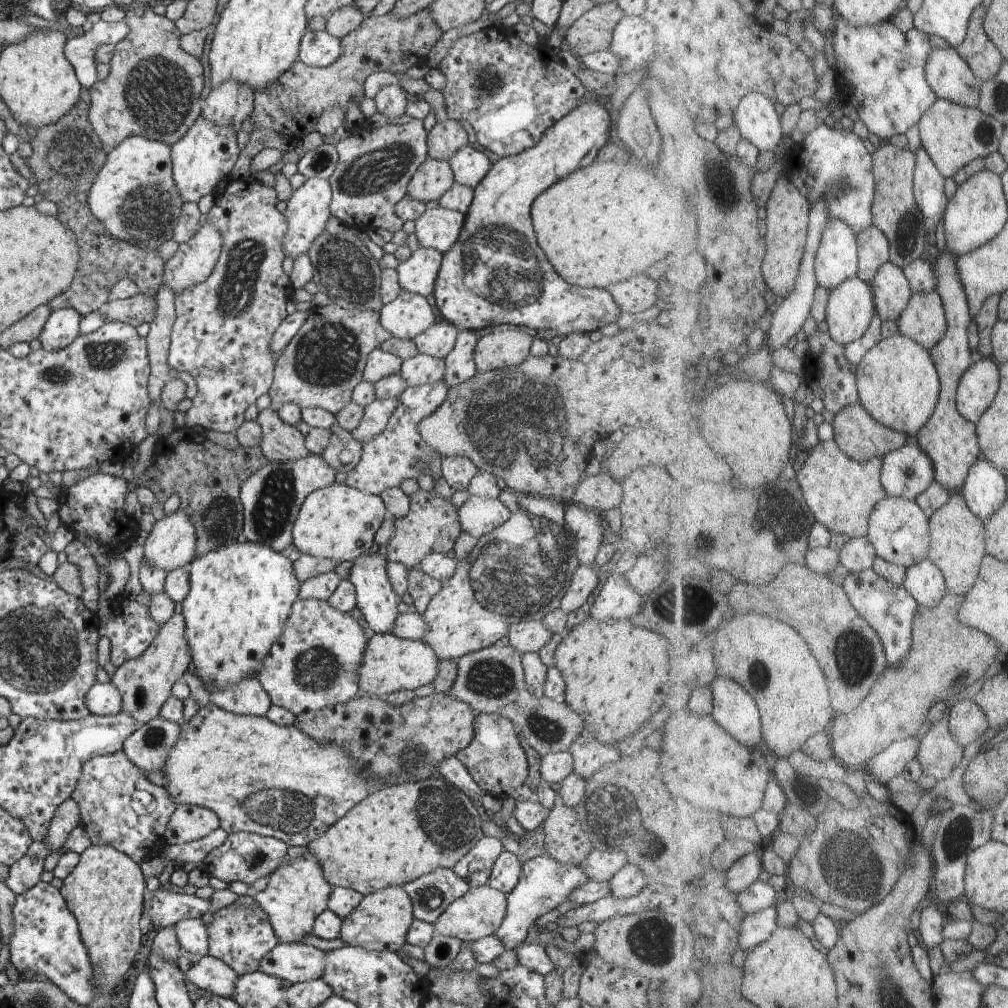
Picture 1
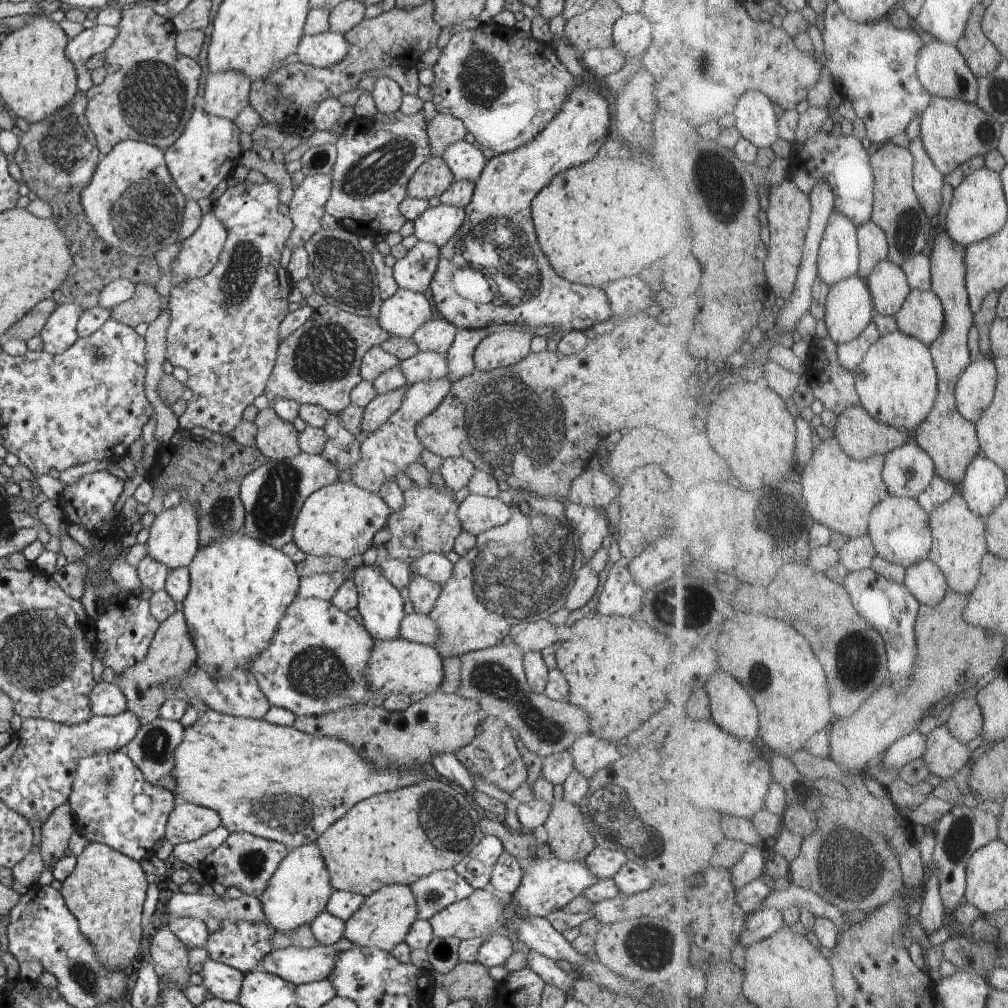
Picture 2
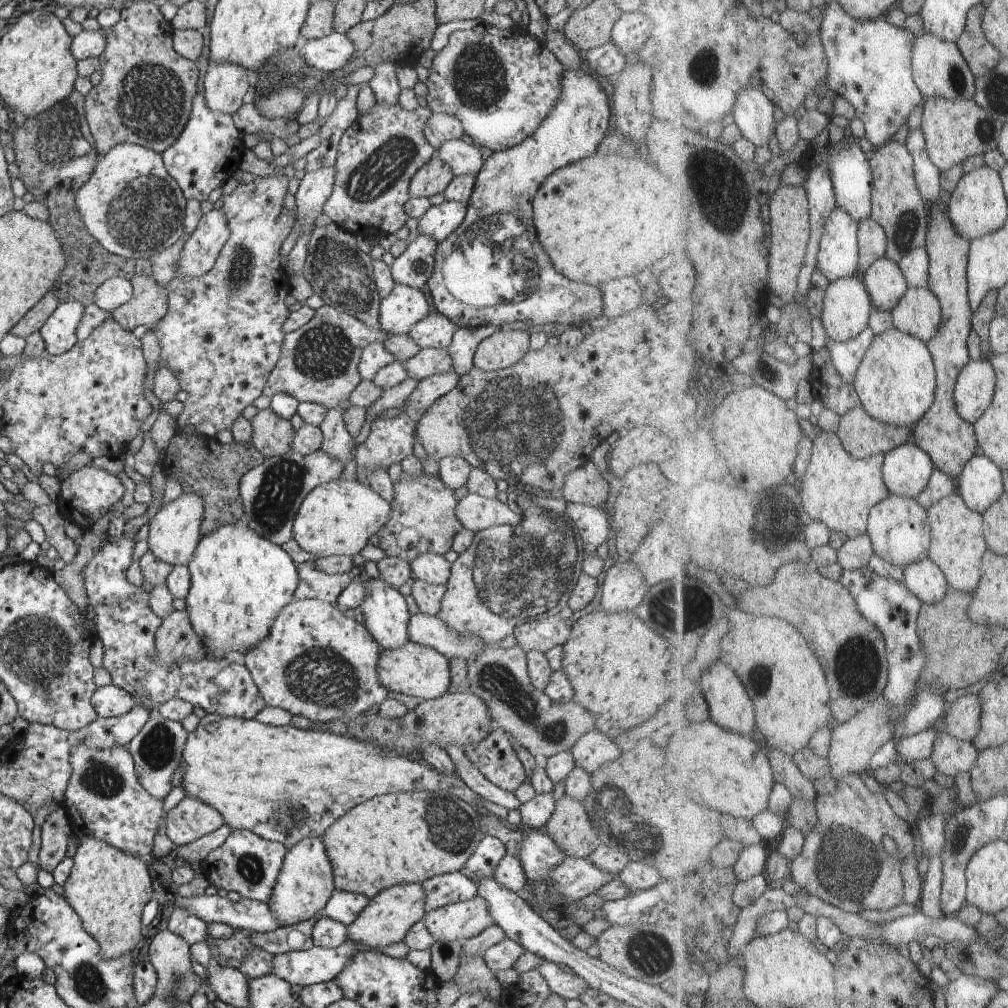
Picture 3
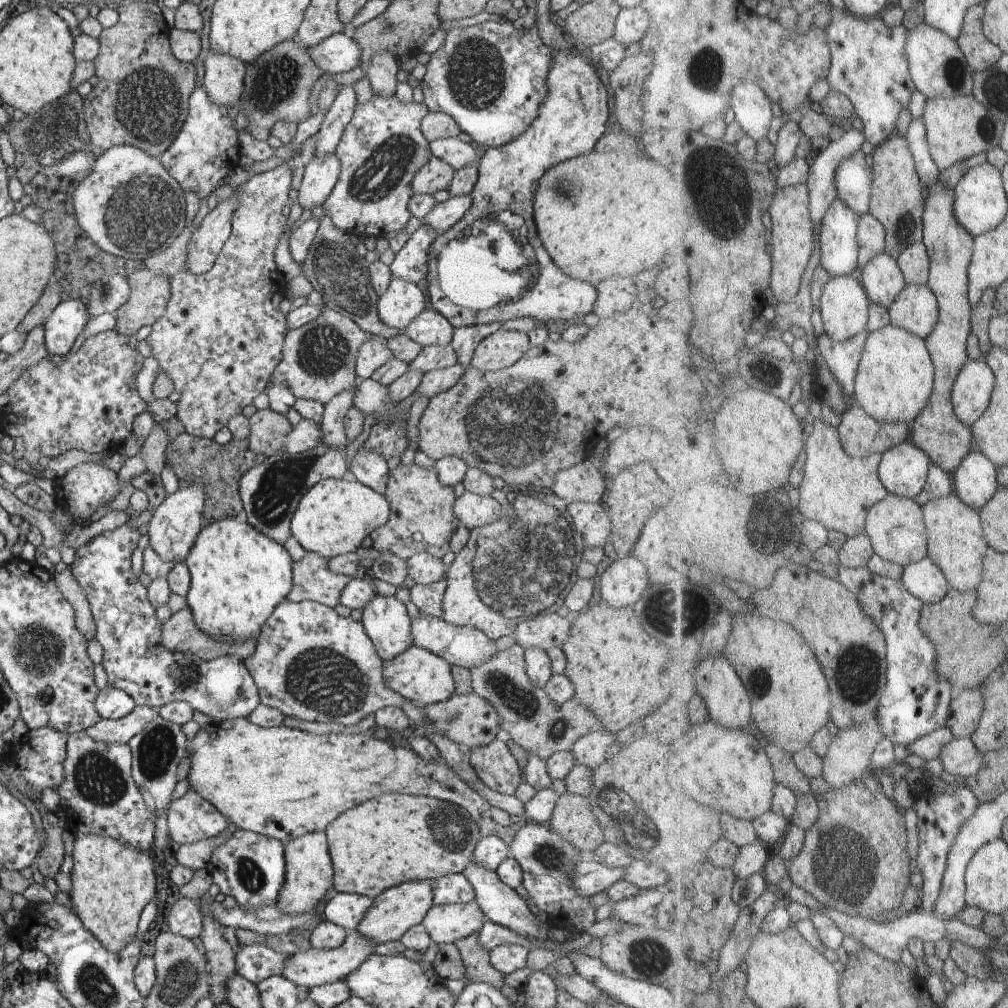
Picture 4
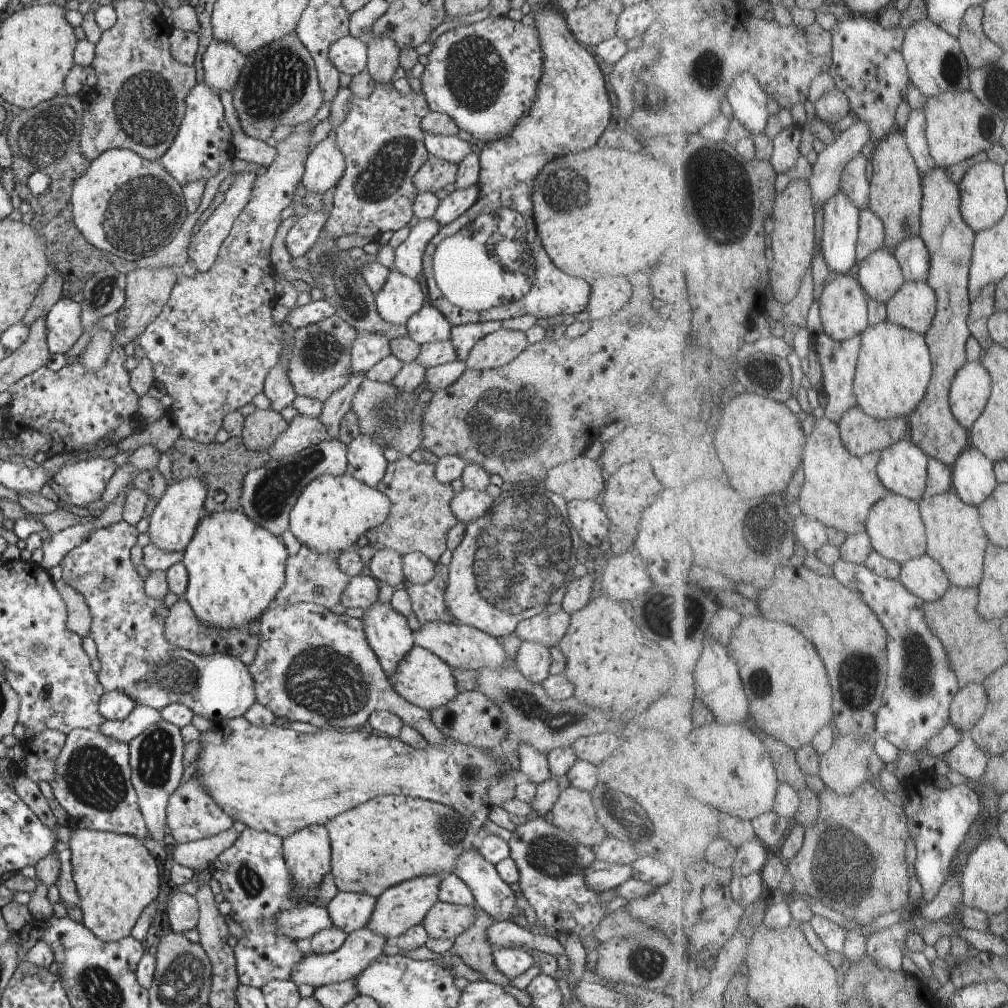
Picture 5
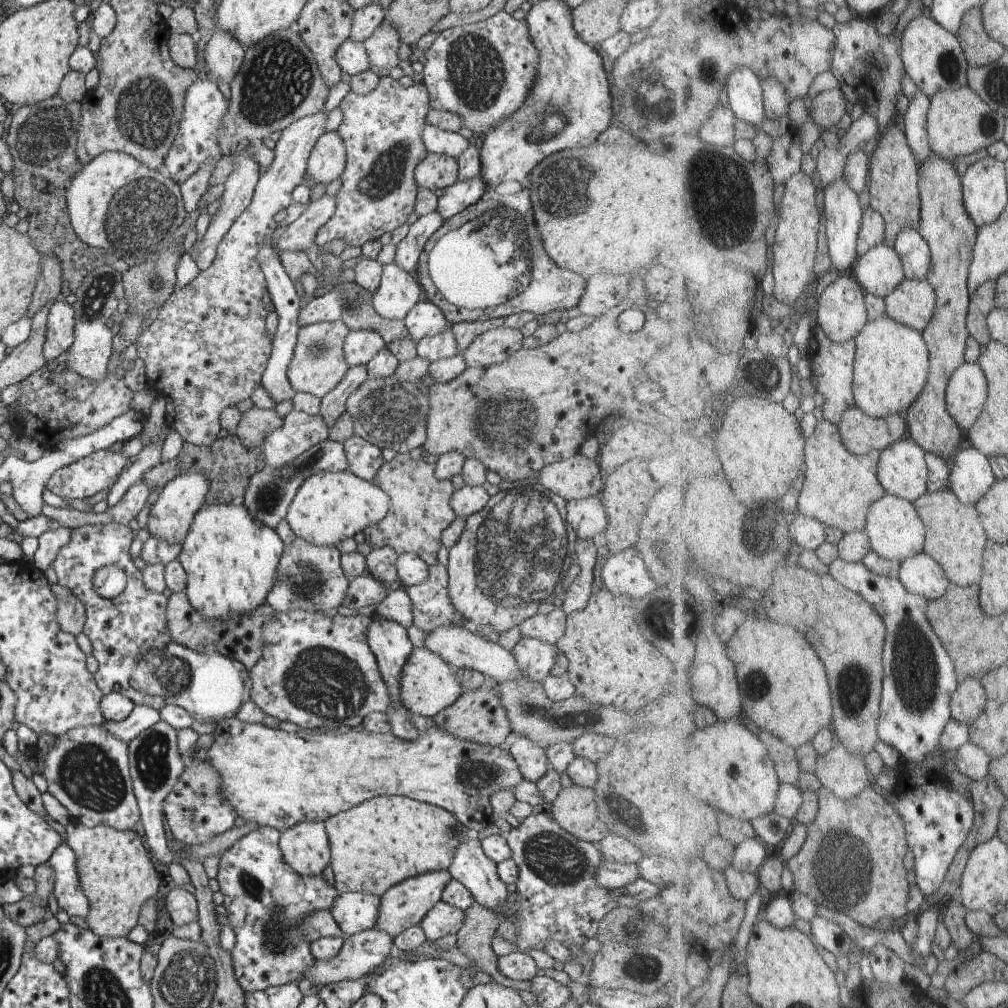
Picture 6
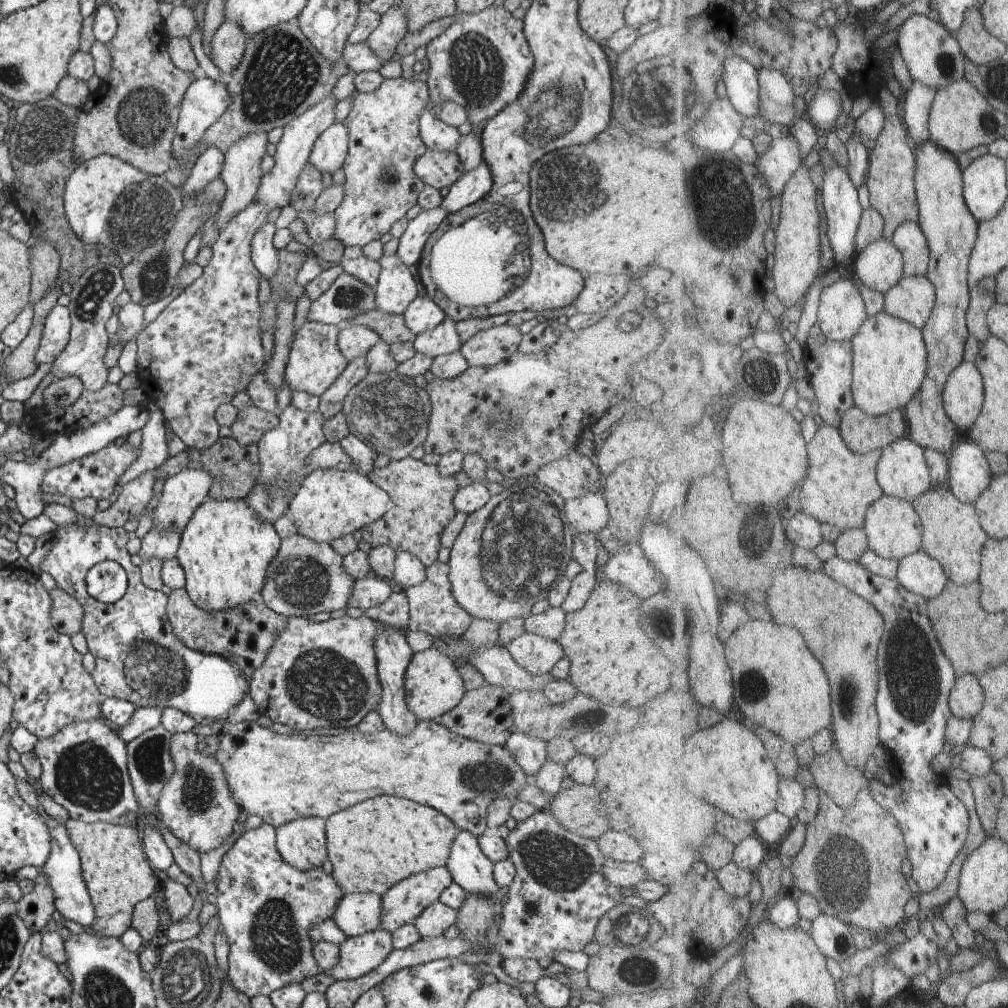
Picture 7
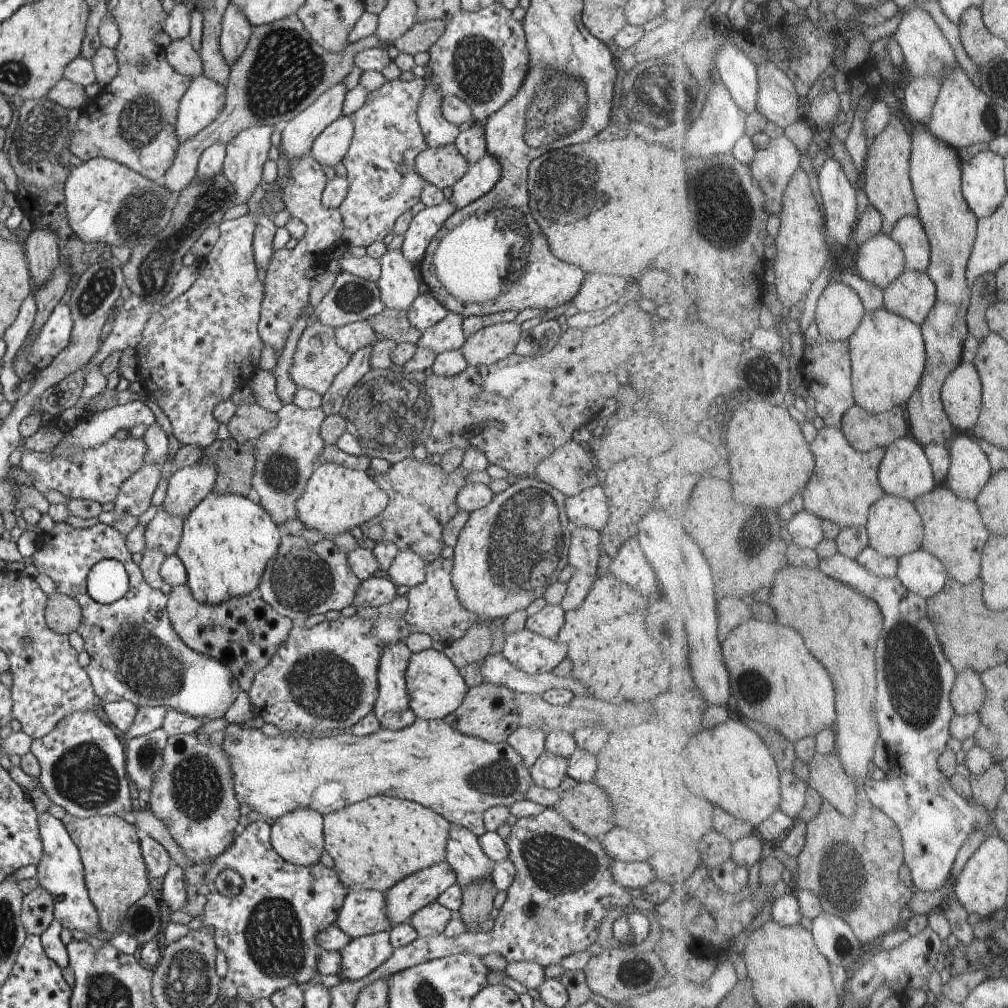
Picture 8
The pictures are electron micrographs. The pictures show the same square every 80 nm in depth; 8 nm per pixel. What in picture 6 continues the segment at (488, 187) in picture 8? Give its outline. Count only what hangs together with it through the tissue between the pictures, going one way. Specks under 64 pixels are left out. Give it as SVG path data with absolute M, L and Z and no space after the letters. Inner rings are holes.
M478 174L467 181L457 181L446 188L446 193L439 198L436 212L443 220L448 220L465 208L476 204L484 194L485 182Z

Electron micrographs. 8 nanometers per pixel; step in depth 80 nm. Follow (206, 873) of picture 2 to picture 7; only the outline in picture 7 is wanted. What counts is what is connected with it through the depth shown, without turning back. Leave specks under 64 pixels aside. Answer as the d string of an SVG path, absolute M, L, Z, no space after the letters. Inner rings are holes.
M262 823L255 829L247 829L232 848L223 856L218 874L214 879L220 918L220 931L228 936L230 954L228 957L228 980L240 992L249 997L269 995L273 990L292 983L301 983L304 978L316 976L320 968L313 955L313 943L309 932L313 926L327 918L333 918L343 890L336 884L333 875L328 875L322 867L301 871L288 864L275 845L276 828Z

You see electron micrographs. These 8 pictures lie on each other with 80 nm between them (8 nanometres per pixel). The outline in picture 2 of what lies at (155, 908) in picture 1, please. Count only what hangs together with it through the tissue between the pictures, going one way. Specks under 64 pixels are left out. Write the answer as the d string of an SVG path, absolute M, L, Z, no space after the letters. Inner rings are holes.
M178 890L172 893L165 907L170 920L182 917L206 920L212 916L220 921L232 919L268 923L261 900L254 895L242 895L237 899L222 899L216 894L214 896L199 893L191 895Z

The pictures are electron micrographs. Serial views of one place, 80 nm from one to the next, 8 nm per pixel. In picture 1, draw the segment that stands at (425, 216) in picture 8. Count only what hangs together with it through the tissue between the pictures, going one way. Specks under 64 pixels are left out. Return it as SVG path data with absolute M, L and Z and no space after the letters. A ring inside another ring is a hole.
M418 246L418 250L396 268L401 290L424 297L434 293L442 256L438 250Z

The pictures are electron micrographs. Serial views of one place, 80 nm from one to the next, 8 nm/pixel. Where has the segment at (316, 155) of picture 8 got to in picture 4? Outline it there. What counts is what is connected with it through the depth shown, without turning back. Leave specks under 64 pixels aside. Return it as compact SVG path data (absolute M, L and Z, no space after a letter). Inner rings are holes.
M334 155L321 157L316 156L305 166L301 186L298 190L297 202L303 209L311 210L316 205L321 205L330 196L336 182L338 182L341 171L339 158Z

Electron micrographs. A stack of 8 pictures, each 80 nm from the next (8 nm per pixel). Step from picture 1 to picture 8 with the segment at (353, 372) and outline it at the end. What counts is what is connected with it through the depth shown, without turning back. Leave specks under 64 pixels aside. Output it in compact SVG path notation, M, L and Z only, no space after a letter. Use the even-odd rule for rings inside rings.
M320 321L308 325L302 332L296 351L292 356L290 367L290 378L297 388L306 388L323 395L334 382L334 377L346 368L351 356L340 348L336 340L334 329L328 325L323 325Z

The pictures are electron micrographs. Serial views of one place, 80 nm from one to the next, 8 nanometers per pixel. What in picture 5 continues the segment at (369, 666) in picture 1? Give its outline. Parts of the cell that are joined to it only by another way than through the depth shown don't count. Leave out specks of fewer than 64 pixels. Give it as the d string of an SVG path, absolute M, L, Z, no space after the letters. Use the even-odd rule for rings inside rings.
M416 644L406 653L388 678L394 690L402 698L428 712L449 703L459 693L451 666L433 652Z

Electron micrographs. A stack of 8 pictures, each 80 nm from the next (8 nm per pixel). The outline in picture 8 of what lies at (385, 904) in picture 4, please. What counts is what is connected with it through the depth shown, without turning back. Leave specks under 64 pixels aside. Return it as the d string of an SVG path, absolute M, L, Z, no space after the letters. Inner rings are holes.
M445 860L399 880L385 892L391 928L408 922L415 912L437 901L456 882L455 872Z

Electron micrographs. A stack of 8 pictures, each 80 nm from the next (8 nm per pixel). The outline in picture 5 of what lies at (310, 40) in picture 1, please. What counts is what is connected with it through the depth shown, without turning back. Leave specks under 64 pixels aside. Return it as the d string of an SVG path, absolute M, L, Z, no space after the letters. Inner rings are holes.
M350 34L335 40L327 55L332 66L344 74L357 75L366 70L367 44Z

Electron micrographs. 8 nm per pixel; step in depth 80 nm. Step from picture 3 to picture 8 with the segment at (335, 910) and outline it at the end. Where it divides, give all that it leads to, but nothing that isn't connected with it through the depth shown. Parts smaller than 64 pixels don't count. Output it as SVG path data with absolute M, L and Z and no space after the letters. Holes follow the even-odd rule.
M374 889L350 891L334 924L351 939L389 931L385 893Z

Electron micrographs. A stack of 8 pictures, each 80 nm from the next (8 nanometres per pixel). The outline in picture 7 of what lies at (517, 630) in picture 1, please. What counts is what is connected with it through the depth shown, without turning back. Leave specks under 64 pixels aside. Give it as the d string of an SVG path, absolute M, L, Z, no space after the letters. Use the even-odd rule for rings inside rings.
M550 607L543 613L530 614L524 618L526 633L532 633L556 642L565 627L565 612L562 607Z

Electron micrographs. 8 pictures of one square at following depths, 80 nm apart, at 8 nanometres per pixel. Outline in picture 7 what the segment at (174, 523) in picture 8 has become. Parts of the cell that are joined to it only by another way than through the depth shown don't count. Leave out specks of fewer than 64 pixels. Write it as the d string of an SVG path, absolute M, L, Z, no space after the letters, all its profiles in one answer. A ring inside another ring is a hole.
M152 527L141 540L140 558L147 561L151 558L167 561L177 556L181 543L181 534L173 527L162 531Z

